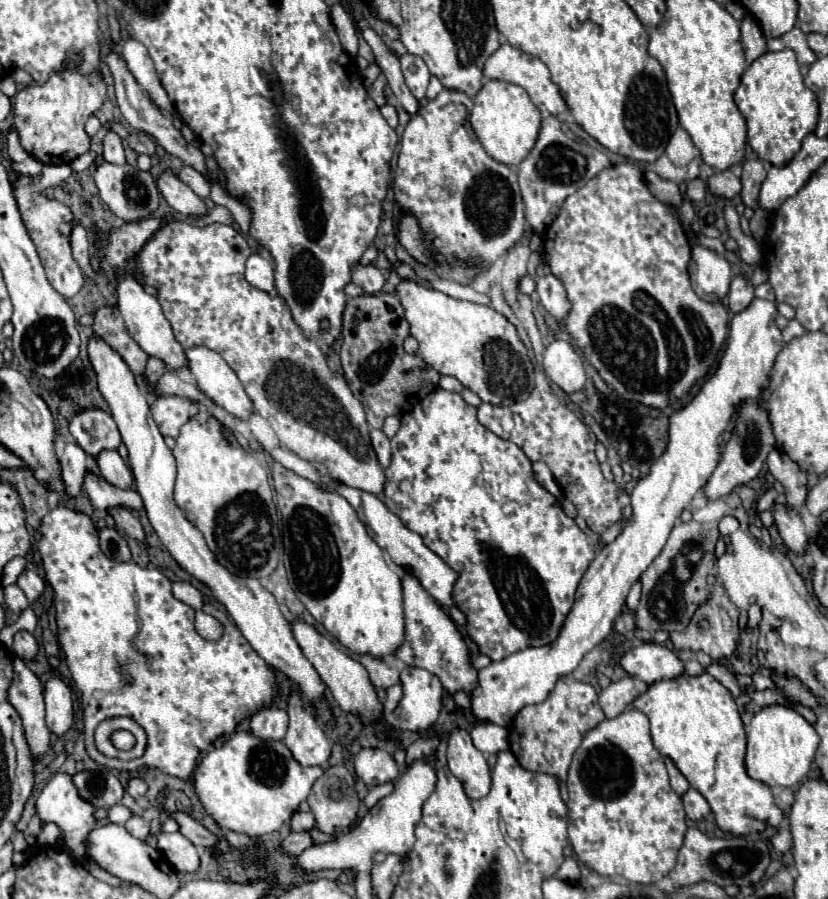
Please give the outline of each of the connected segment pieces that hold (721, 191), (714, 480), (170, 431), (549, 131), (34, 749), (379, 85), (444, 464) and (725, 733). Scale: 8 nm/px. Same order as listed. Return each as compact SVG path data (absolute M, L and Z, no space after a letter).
M727 169L727 171L721 171L721 173L713 173L707 179L707 189L715 197L733 199L741 191L741 181L731 169Z
M759 399L757 401L745 401L739 409L737 425L735 425L735 431L733 431L729 443L725 445L723 457L721 457L717 469L713 471L713 475L709 477L707 485L703 487L703 493L705 493L707 501L721 499L721 497L729 495L735 487L747 485L751 479L755 479L773 447L775 447L775 437L773 437L773 431L771 431L771 423L767 421L765 409L759 407Z
M163 395L151 401L151 415L163 437L177 437L179 427L199 411L199 403L179 395Z
M553 115L543 117L537 143L533 151L523 159L517 173L521 197L525 203L525 219L531 225L533 233L545 233L545 229L557 217L557 211L561 209L563 201L607 167L611 167L611 161L605 153L587 143L579 143L567 137L561 129L561 123Z
M17 657L13 659L13 681L7 699L23 719L25 737L33 757L47 753L49 729L45 722L43 685L29 667L17 667Z
M381 73L379 77L377 77L377 81L373 83L373 87L369 89L369 95L371 95L371 99L377 103L377 105L385 105L385 97L383 97L383 87L387 85L387 79L385 79L385 75Z
M437 387L421 403L417 403L417 407L413 407L411 411L407 411L401 417L401 427L395 433L395 437L391 439L391 449L393 449L393 455L391 455L389 467L385 469L387 483L385 483L385 491L383 491L383 495L385 495L383 501L385 501L387 509L393 511L403 521L403 525L407 529L421 535L425 545L431 551L435 551L451 569L461 573L457 583L455 583L455 589L453 589L453 599L455 599L455 605L465 613L465 617L467 617L465 629L471 635L471 639L479 645L481 653L485 653L493 661L501 661L501 659L509 657L509 655L513 655L513 653L517 653L525 647L539 647L539 645L551 643L557 637L559 627L561 627L565 615L569 613L569 609L573 605L575 589L577 589L583 573L587 571L589 563L593 561L595 551L593 551L591 539L577 527L577 523L571 517L565 515L559 501L543 485L539 485L535 481L535 475L533 475L533 469L531 469L533 463L521 451L521 447L517 447L511 441L501 439L499 435L495 435L493 431L483 427L477 421L477 409L473 405L465 403L459 393L445 391L445 389Z
M703 673L697 677L681 675L669 681L657 681L633 701L633 707L649 717L655 749L669 757L689 785L707 799L723 831L749 835L783 821L783 813L775 805L771 789L761 781L753 781L745 771L743 721L735 699L715 677Z

